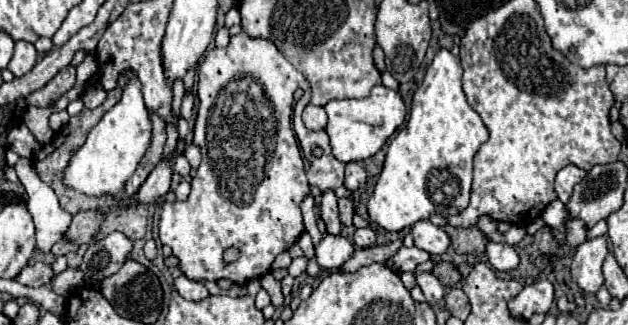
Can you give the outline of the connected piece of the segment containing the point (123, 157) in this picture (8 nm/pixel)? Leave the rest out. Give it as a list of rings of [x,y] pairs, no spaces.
[[[124,72],[124,76],[128,82],[122,90],[120,102],[116,102],[90,130],[86,142],[72,154],[72,160],[64,168],[64,184],[76,192],[88,196],[110,194],[114,198],[120,198],[126,180],[134,174],[138,162],[152,142],[152,124],[148,108],[142,100],[142,84],[134,72]]]

